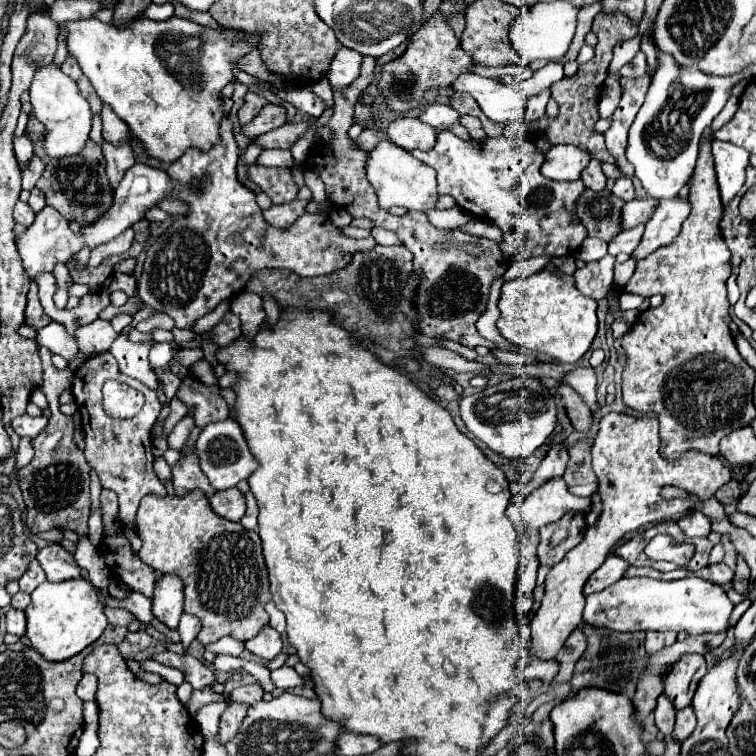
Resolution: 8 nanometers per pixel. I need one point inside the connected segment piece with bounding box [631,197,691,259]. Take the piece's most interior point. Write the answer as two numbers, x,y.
663,227

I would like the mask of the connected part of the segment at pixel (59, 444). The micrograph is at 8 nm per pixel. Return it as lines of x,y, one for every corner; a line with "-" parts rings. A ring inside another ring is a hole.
39,347
39,355
43,361
43,393
49,401
51,419
49,425
41,435
37,435
31,445
35,451
35,457
29,465
17,471
17,483
23,491
23,499
27,505
27,527
33,535
51,531
51,529
69,529
77,531
79,535
87,537
89,527
89,463
83,455
83,451
73,441
73,417
67,417
59,411
59,395
63,389
71,387
73,373
57,371
51,357
53,353
47,347

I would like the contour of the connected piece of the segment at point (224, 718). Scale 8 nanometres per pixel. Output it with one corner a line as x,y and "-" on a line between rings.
233,703
225,709
225,713
221,715
221,723
219,723
221,743
227,743
229,739
233,739
233,735
237,735
239,725
241,725
247,709
249,709
247,703

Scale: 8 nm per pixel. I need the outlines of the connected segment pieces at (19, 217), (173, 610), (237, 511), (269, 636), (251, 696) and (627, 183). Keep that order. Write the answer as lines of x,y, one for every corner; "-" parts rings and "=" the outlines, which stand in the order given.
19,201
19,203
15,205
15,221
17,221
17,223
21,223
23,227
29,227
29,225
33,223
33,219
35,219
33,209
31,209
27,203
=
175,575
157,577
155,593
153,593
153,615
167,627
175,629
181,613
183,613
181,579
177,579
=
233,487
233,489
225,489
225,491
217,491
211,499
209,499
213,511
229,521
241,521
241,517
245,515
245,495
=
265,625
265,627
259,631
257,637
253,637
253,639
249,639
249,641
245,643
245,649
247,649
247,651
251,651
251,653
263,657
265,661
271,661
275,655
279,655
281,647
283,647
281,637
279,637
279,633
277,633
271,625
=
257,684
245,685
231,691
231,701
242,701
248,702
249,705
253,705
257,701
261,701
264,695
264,690
=
623,177
623,179
615,181
615,185
613,185
613,195
617,195
617,197
623,199
623,201
635,199
635,187
633,187
631,179
629,179
629,177

